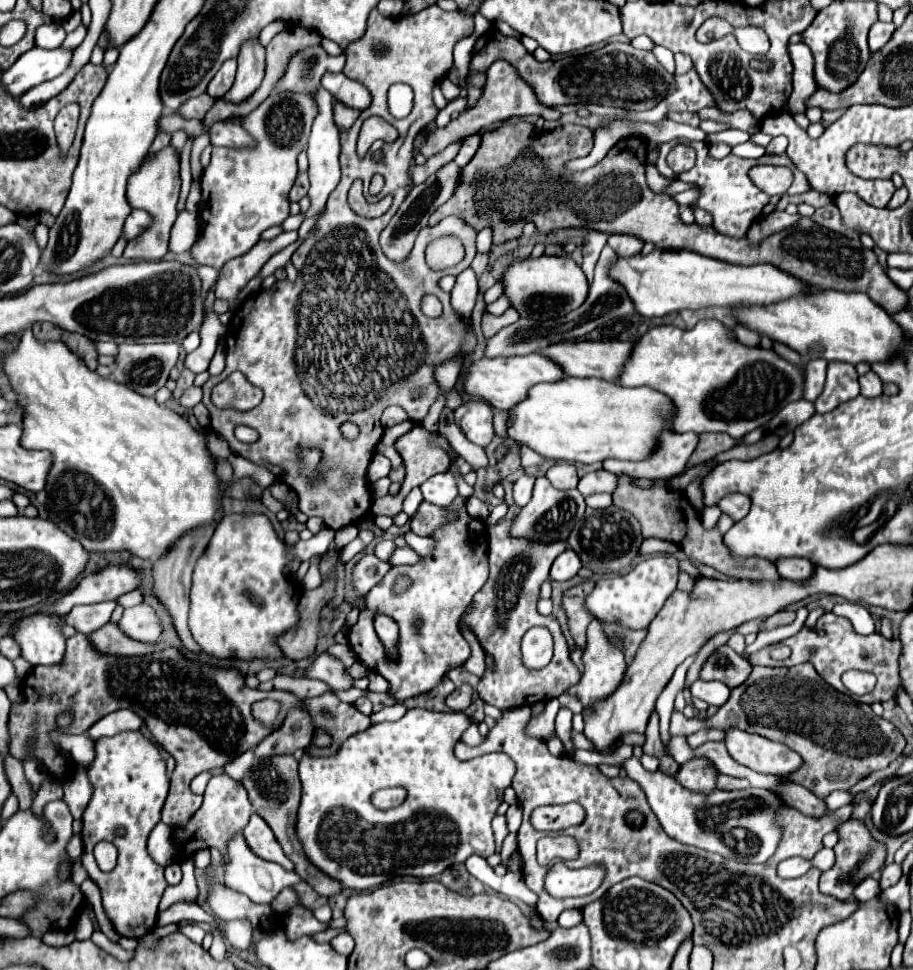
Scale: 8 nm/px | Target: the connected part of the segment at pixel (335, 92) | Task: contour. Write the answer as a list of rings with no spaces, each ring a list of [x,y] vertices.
[[[327,73],[321,81],[323,89],[327,89],[335,101],[353,109],[367,109],[371,105],[371,93],[359,81],[347,79],[343,73]]]

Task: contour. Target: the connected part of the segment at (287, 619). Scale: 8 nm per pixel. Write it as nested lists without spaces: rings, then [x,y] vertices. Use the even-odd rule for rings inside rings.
[[[225,515],[221,523],[217,525],[209,547],[205,553],[197,559],[195,571],[193,571],[193,585],[191,585],[191,611],[189,611],[189,629],[193,633],[193,639],[199,643],[199,647],[219,659],[227,657],[239,657],[239,659],[279,659],[283,657],[279,647],[275,645],[275,637],[299,623],[297,603],[301,597],[301,589],[295,585],[287,585],[287,577],[283,575],[283,567],[293,559],[299,557],[301,561],[311,561],[317,555],[323,555],[331,541],[335,537],[335,531],[323,529],[317,535],[313,535],[309,541],[299,541],[295,547],[289,547],[281,543],[273,531],[273,525],[265,515]]]

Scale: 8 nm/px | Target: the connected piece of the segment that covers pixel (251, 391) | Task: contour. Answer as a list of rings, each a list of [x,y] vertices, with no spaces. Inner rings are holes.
[[[239,371],[231,373],[223,383],[219,383],[211,395],[217,407],[235,409],[235,411],[252,409],[261,403],[262,398],[262,390],[245,381],[245,377]]]

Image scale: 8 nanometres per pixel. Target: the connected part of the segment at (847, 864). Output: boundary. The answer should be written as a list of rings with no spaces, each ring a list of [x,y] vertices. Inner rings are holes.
[[[857,819],[845,821],[837,829],[837,833],[839,833],[839,841],[833,847],[836,857],[835,865],[833,865],[833,869],[829,869],[829,871],[825,871],[821,875],[819,891],[823,895],[831,895],[831,897],[835,897],[839,901],[845,901],[845,899],[849,899],[853,895],[853,885],[857,881],[863,881],[865,877],[869,877],[869,875],[877,873],[879,869],[883,869],[883,865],[885,865],[885,847],[881,843],[877,843],[869,835],[867,827],[861,821],[857,821]]]

